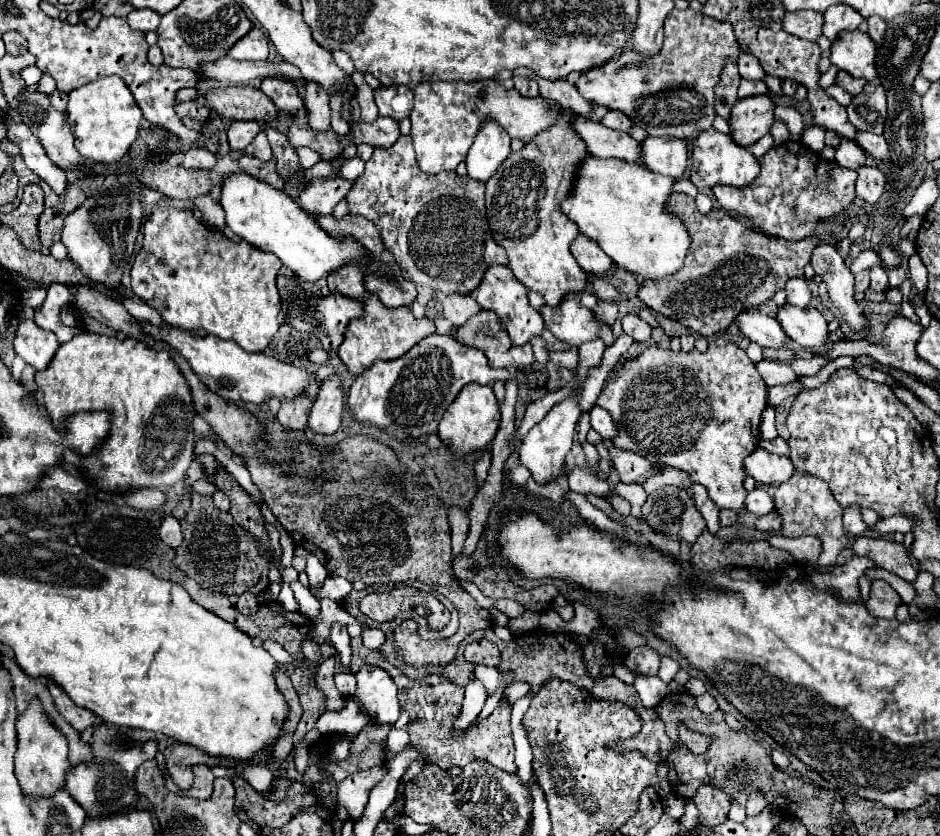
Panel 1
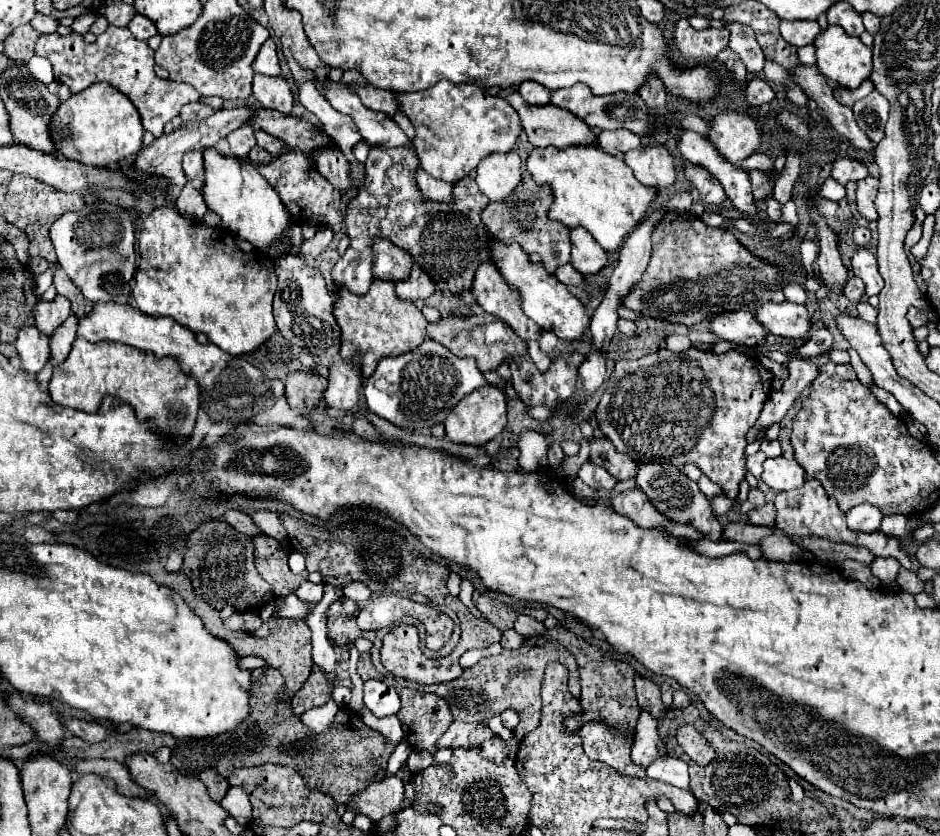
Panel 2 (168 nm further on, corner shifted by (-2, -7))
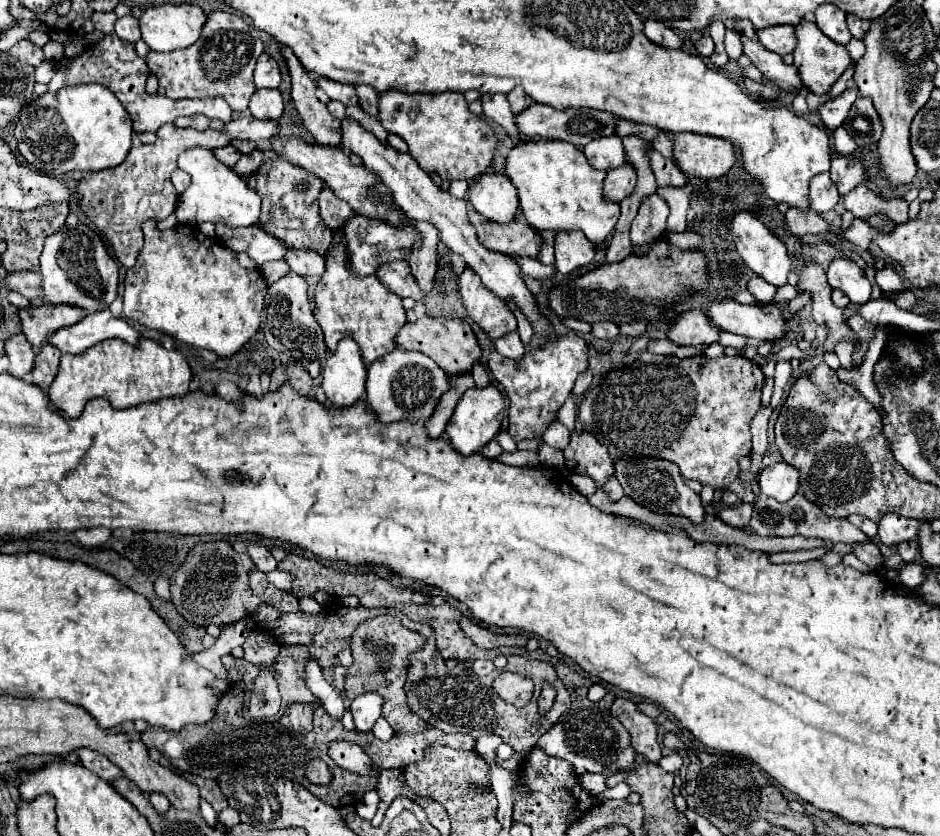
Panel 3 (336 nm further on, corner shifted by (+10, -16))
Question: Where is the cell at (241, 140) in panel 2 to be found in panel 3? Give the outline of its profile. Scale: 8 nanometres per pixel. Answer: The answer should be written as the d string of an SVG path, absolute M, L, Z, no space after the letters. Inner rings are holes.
M228 144L226 148L214 148L214 156L222 162L222 164L228 164L230 168L234 168L234 164L238 162L238 158L242 156L232 144Z

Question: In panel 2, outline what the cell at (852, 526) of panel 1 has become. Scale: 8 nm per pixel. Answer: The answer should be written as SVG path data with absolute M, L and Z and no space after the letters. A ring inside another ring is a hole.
M862 503L862 505L856 505L852 507L848 513L846 513L846 519L848 519L848 527L854 529L854 531L878 531L880 529L880 523L884 519L884 515L870 503Z

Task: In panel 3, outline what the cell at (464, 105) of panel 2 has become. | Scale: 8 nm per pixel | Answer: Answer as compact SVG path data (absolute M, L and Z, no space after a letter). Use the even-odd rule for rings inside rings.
M388 90L380 94L380 100L378 118L382 126L406 140L408 152L426 174L438 174L448 182L462 178L470 182L492 164L498 144L496 134L482 116L470 112L464 94L404 94L400 90Z

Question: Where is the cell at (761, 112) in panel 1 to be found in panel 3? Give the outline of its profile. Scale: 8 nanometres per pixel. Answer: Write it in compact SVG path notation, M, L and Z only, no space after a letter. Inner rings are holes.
M682 132L674 138L676 164L694 178L712 180L724 176L736 162L736 152L730 140Z

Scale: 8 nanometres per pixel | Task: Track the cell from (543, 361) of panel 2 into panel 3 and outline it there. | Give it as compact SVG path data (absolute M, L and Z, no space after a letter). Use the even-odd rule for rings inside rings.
M516 332L506 334L504 338L494 340L494 344L496 344L496 352L498 352L498 354L502 354L502 356L506 356L506 358L512 358L512 360L522 358L522 354L526 352L526 348L524 348L524 344L520 342L520 338L518 338Z

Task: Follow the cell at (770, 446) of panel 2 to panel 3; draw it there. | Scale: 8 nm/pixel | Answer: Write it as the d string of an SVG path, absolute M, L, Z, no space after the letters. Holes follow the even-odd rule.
M760 408L760 412L754 416L752 424L750 424L750 430L752 430L752 452L758 452L758 454L764 454L766 452L766 420L770 418L770 412L772 408Z

